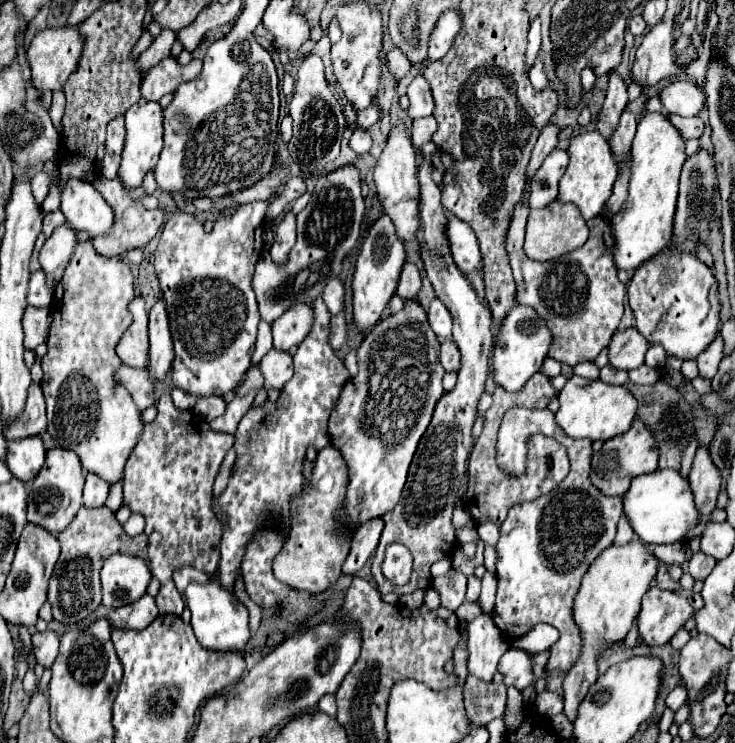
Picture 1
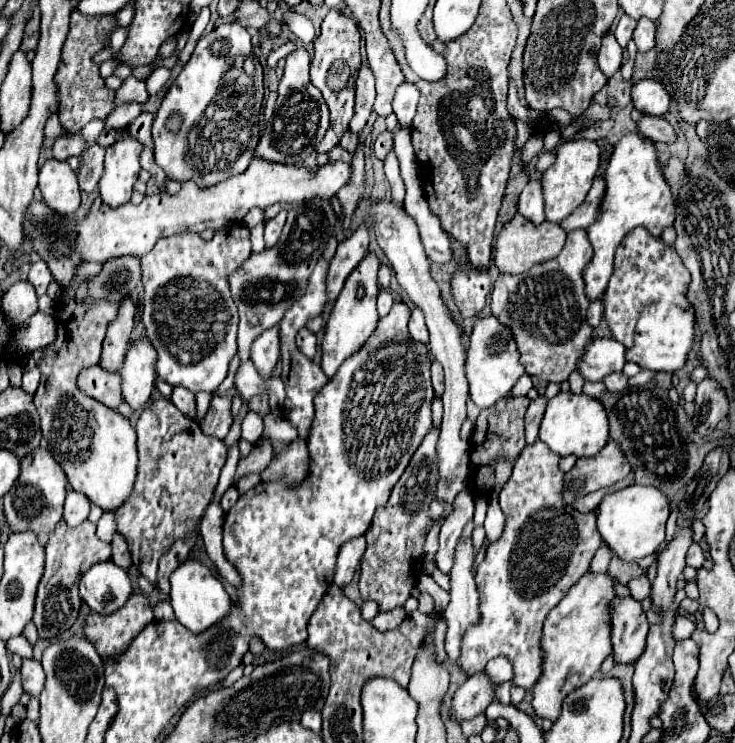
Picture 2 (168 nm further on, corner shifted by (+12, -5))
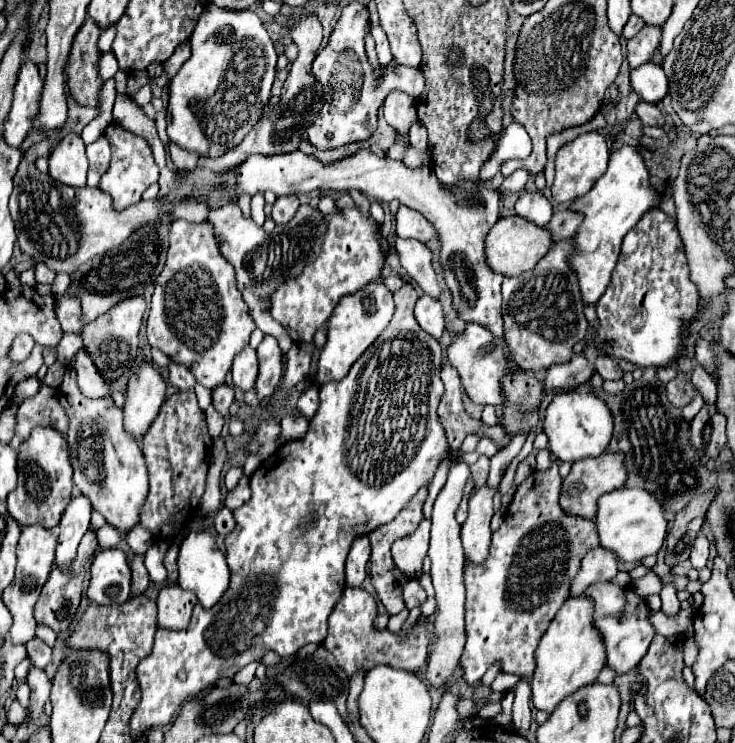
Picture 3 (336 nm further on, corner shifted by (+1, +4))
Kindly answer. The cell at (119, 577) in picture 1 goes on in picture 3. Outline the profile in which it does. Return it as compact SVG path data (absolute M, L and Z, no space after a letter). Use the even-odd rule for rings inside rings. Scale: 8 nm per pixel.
M121 549L99 551L91 563L87 597L97 605L121 605L131 593L131 569Z

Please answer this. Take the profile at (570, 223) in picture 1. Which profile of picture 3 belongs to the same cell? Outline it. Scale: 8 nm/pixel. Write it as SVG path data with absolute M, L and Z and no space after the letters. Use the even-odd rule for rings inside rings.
M511 215L511 217L499 219L487 233L485 259L487 259L487 265L491 267L491 271L501 273L505 277L519 277L521 273L535 267L539 263L539 259L549 251L551 245L553 245L551 233L547 233L547 229L531 225L529 221L523 221L523 217Z

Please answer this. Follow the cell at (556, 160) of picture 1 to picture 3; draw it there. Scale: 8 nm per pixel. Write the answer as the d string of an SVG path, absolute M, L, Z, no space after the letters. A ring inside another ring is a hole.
M523 193L515 203L515 213L531 221L533 225L543 227L549 223L553 215L553 207L551 207L551 201L543 193Z

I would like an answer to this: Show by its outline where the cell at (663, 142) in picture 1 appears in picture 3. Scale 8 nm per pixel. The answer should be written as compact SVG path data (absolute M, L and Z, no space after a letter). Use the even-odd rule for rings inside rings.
M625 145L619 151L611 153L609 169L605 171L603 177L599 177L599 181L591 187L591 191L583 197L577 197L569 205L571 211L583 215L583 221L573 235L577 249L571 253L569 259L569 265L571 269L575 269L579 281L583 305L595 305L599 297L605 293L611 281L611 273L619 259L623 237L631 227L635 227L635 223L643 217L643 213L657 207L659 201L661 195L649 187L649 173L647 167L643 165L643 157L639 155L637 147Z

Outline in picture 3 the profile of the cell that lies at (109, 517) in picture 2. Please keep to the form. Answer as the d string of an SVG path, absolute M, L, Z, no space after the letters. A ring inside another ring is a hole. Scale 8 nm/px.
M103 525L101 529L97 529L97 541L99 541L101 549L117 547L123 539L125 539L125 535L119 529L113 529L111 525Z

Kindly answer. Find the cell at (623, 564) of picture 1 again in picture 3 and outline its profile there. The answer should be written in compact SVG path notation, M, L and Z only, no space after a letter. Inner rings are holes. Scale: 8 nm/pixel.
M585 595L567 599L557 611L549 629L541 637L535 649L535 673L531 677L533 705L545 713L551 713L559 701L575 693L577 689L591 685L599 671L605 667L605 645L599 631L591 623L593 603Z

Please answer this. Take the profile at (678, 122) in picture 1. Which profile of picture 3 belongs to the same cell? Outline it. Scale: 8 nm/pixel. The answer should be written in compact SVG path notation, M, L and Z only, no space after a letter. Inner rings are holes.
M639 101L637 107L635 107L635 113L637 117L641 119L641 123L645 125L653 125L653 127L661 127L665 123L663 119L663 113L657 109L657 105L653 103L645 103L645 101Z

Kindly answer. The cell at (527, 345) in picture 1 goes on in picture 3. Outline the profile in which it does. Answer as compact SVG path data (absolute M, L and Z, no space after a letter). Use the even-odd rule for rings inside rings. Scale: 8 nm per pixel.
M467 323L465 331L455 337L455 341L447 349L447 359L449 363L457 369L463 389L467 397L475 405L493 405L497 407L503 397L501 397L501 377L509 367L515 367L515 363L509 359L509 349L505 339L493 337L485 327L477 323Z

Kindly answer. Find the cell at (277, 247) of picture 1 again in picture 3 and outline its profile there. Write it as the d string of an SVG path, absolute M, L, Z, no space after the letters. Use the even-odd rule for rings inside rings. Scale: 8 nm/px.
M287 195L287 197L277 197L277 201L273 203L273 221L277 225L285 225L287 221L291 221L297 213L299 207L299 199L297 195Z

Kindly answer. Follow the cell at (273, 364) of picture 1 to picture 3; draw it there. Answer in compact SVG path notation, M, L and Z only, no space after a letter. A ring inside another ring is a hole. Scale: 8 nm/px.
M245 347L241 353L237 353L233 367L231 367L231 377L233 385L241 391L251 391L257 379L259 363L257 363L257 353L251 347Z

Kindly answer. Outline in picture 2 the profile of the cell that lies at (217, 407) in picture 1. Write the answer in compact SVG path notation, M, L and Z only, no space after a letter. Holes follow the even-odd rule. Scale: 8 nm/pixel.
M174 388L172 392L172 402L174 406L188 418L194 418L196 420L196 394L192 394L190 390L186 388Z

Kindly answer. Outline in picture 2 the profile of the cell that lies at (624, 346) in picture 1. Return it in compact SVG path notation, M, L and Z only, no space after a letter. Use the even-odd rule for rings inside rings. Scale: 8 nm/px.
M596 338L584 352L578 370L584 380L598 382L612 372L622 372L626 364L624 346L614 338Z

